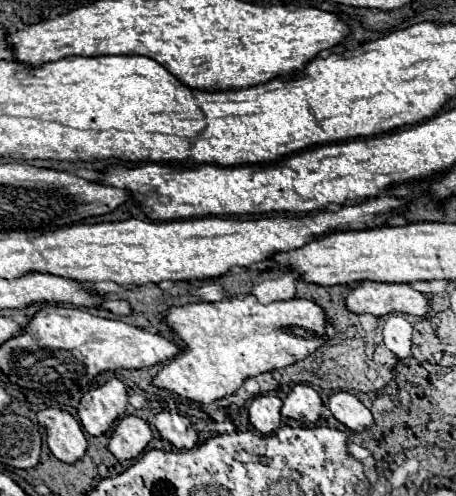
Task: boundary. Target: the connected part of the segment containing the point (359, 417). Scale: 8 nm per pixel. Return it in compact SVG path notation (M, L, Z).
M336 392L328 400L332 416L354 432L362 432L374 424L370 410L350 392Z

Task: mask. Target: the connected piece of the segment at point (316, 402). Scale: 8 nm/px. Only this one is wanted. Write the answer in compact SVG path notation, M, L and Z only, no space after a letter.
M296 384L286 396L282 406L282 416L294 418L302 424L314 424L320 418L322 400L314 388L308 384Z

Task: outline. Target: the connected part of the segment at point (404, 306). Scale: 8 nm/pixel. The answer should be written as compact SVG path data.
M362 282L346 294L346 308L354 314L384 316L390 312L406 312L424 316L428 312L428 298L412 290L408 284Z

